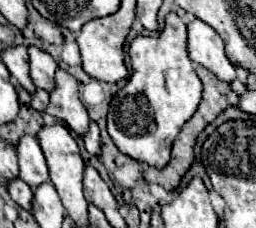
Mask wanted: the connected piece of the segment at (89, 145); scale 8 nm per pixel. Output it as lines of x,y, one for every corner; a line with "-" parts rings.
95,122
91,124
91,128
89,128
89,132
83,136
83,140
85,140
85,148
87,148
87,152
89,152
91,156
99,156
99,154
101,154
101,136
99,136
99,128
97,128

